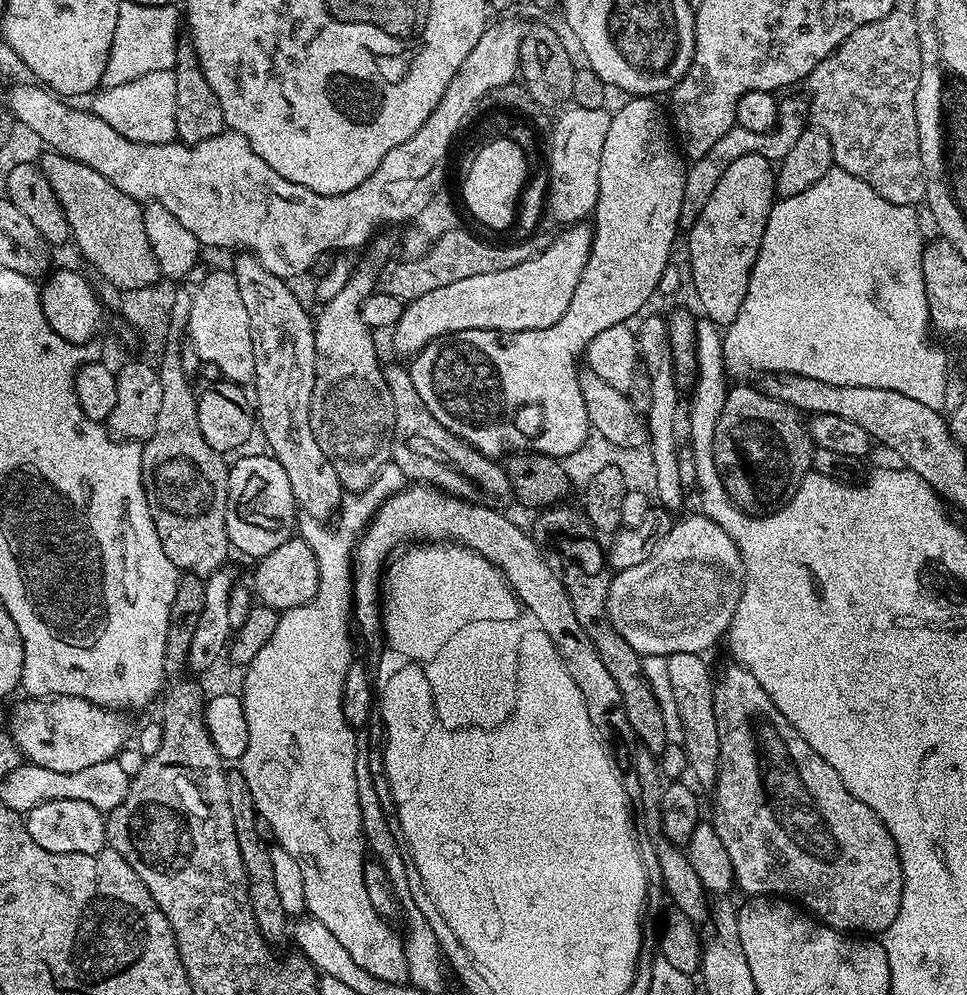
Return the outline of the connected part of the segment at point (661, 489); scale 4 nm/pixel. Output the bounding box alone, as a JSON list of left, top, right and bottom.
[635,315,686,513]

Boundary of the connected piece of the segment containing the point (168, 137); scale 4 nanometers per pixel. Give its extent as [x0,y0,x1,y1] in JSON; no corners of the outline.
[90,82,176,144]

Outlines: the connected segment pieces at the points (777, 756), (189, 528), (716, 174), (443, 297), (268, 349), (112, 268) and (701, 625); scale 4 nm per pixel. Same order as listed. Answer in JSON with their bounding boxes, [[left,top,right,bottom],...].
[[712,662,904,934],[142,263,230,578],[680,96,810,225],[390,222,594,358],[230,256,346,521],[38,151,161,292],[608,514,744,657]]

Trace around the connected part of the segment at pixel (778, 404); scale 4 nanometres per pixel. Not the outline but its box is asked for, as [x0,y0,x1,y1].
[714,384,814,516]

